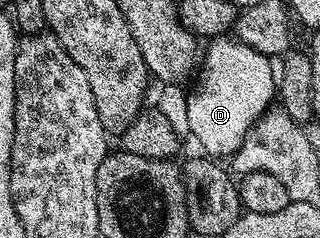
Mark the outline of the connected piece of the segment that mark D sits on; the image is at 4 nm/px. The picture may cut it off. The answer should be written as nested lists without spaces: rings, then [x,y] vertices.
[[[227,36],[224,37],[216,37],[215,39],[212,39],[210,41],[211,46],[209,45],[206,47],[203,61],[201,64],[201,69],[199,72],[199,77],[201,76],[201,82],[197,83],[194,90],[191,90],[188,93],[188,110],[187,110],[187,116],[188,116],[188,131],[190,132],[190,135],[194,135],[196,140],[201,144],[202,148],[200,148],[206,155],[209,155],[213,158],[227,158],[230,157],[234,152],[237,152],[239,146],[242,145],[242,142],[244,142],[246,138],[246,134],[249,133],[250,129],[254,127],[254,125],[265,115],[265,113],[270,109],[270,104],[273,100],[276,99],[277,96],[277,74],[273,65],[273,68],[271,66],[272,61],[270,60],[270,57],[265,55],[265,53],[258,51],[257,48],[254,48],[253,45],[244,44],[241,41],[230,38]]]

